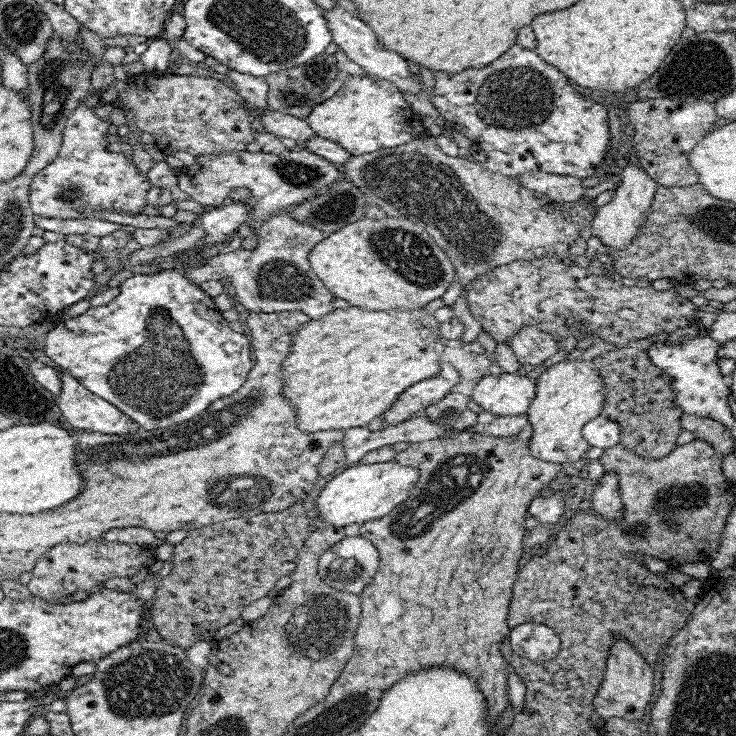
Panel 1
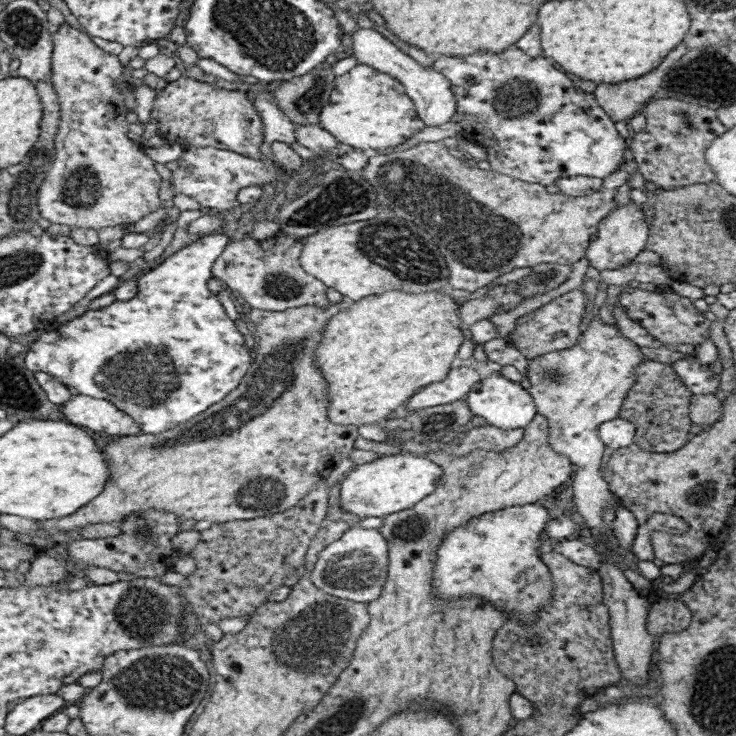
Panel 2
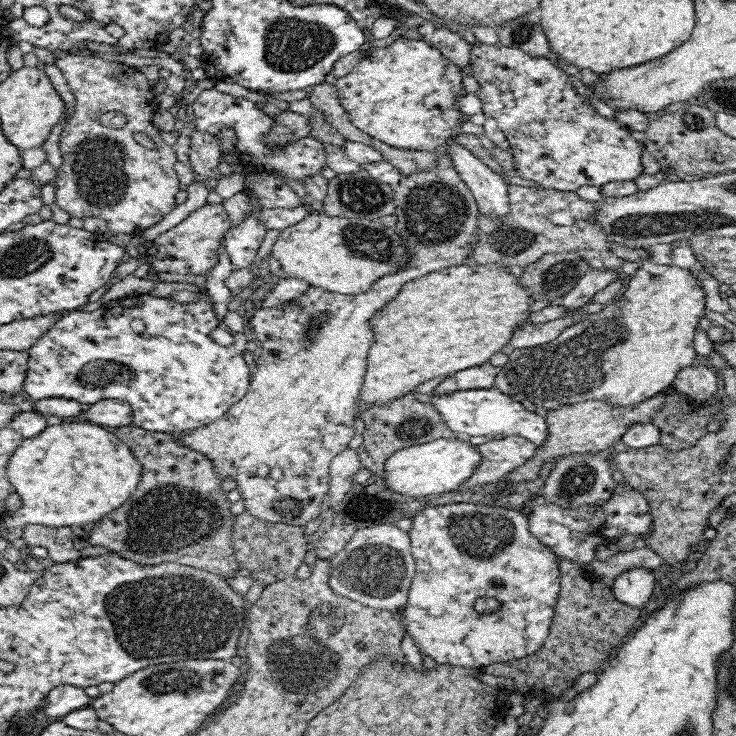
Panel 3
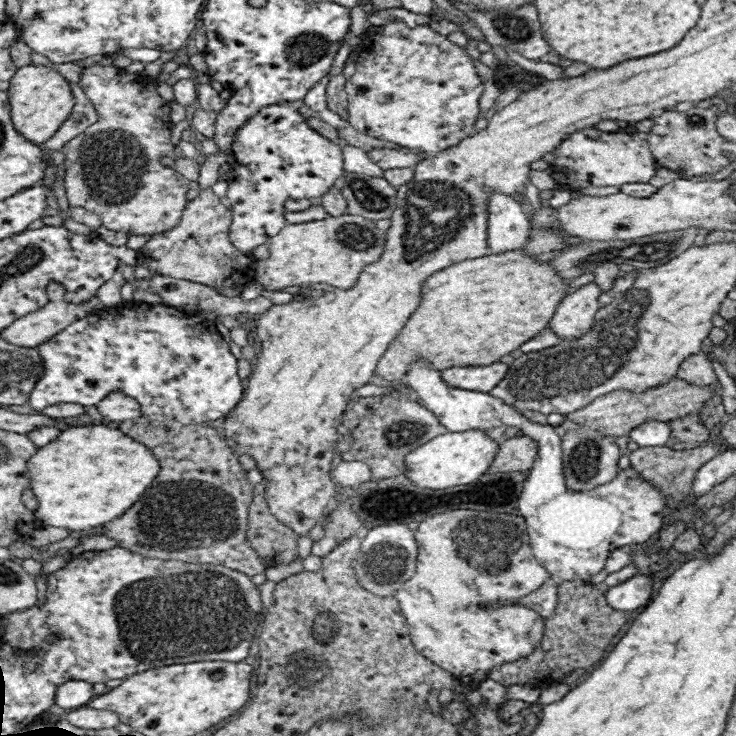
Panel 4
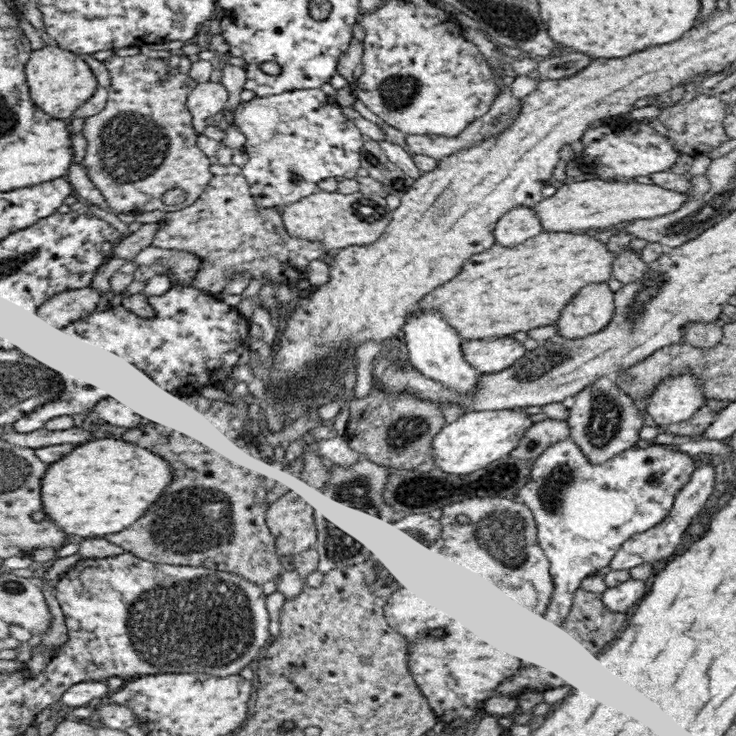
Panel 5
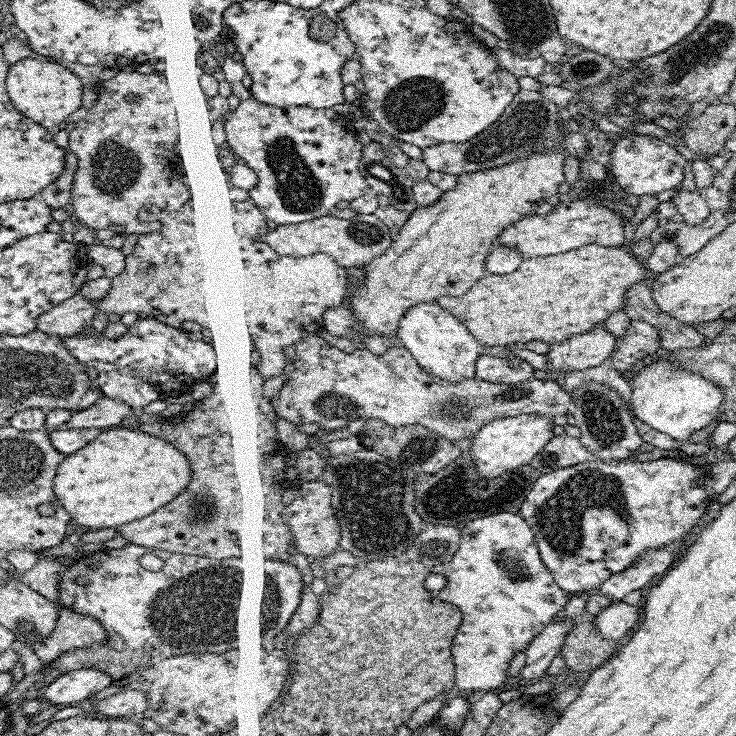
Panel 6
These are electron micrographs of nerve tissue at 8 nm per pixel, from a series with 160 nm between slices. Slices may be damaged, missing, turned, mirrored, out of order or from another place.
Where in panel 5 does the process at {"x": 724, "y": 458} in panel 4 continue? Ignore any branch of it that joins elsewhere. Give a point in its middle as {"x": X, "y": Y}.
{"x": 657, "y": 543}

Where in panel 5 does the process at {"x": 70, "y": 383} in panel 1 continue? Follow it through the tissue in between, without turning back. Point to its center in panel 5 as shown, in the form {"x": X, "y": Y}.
{"x": 116, "y": 411}

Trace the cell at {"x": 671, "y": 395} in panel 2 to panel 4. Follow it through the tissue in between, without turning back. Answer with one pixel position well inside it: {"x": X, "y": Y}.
{"x": 687, "y": 433}

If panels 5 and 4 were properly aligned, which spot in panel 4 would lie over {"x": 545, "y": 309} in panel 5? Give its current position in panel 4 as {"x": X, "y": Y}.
{"x": 533, "y": 328}

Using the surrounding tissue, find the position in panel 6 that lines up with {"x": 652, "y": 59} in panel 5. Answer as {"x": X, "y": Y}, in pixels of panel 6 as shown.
{"x": 666, "y": 64}

